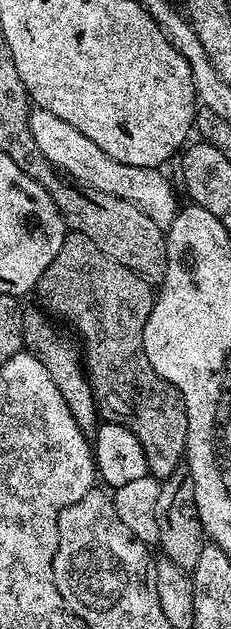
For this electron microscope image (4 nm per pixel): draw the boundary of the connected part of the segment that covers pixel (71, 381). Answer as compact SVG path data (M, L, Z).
M41 309L38 310L25 311L22 320L22 345L29 353L38 357L44 368L48 368L48 376L52 376L56 388L60 388L60 396L64 396L64 404L68 404L78 427L83 432L93 431L100 422L100 407L94 390L90 387L88 371L80 357L79 347L75 343L73 346L64 335L54 334L54 326L49 322L51 319Z

